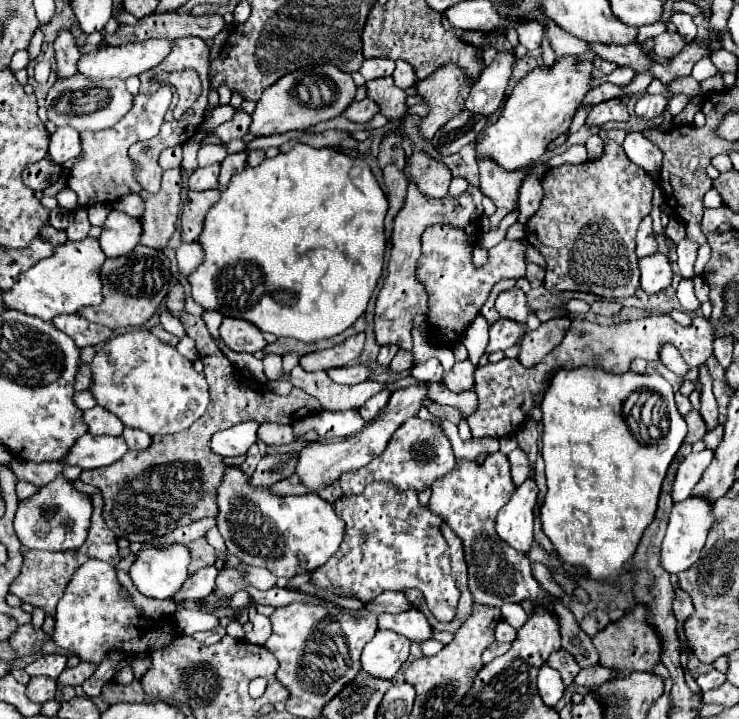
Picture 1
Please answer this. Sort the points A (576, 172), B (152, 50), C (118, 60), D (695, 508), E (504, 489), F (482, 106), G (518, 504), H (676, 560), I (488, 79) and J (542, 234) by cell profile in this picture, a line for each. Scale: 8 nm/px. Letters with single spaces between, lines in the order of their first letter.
A J
B C
D H
E
F I
G

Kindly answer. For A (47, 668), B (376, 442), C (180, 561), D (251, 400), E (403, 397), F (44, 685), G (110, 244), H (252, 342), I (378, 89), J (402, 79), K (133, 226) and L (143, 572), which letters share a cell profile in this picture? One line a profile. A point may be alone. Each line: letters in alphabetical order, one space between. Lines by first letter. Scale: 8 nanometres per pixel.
A
B E
C L
D
F
G K
H
I
J

